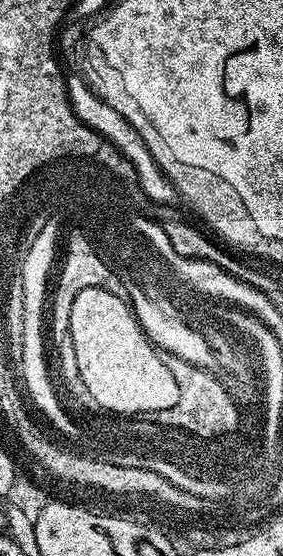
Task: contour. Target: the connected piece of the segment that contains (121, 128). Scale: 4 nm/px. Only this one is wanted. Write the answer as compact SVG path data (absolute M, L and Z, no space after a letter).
M69 73L66 81L68 83L68 99L78 120L82 120L82 124L86 124L94 133L105 138L110 144L114 144L117 153L134 166L134 171L140 177L140 185L147 189L146 196L152 204L157 207L160 205L168 206L164 208L172 208L172 205L178 202L174 184L162 172L162 168L156 163L154 156L150 156L150 148L146 148L142 136L138 136L138 132L132 127L130 120L126 120L126 116L122 116L119 112L114 112L114 108L110 108L110 104L103 102L79 74Z

